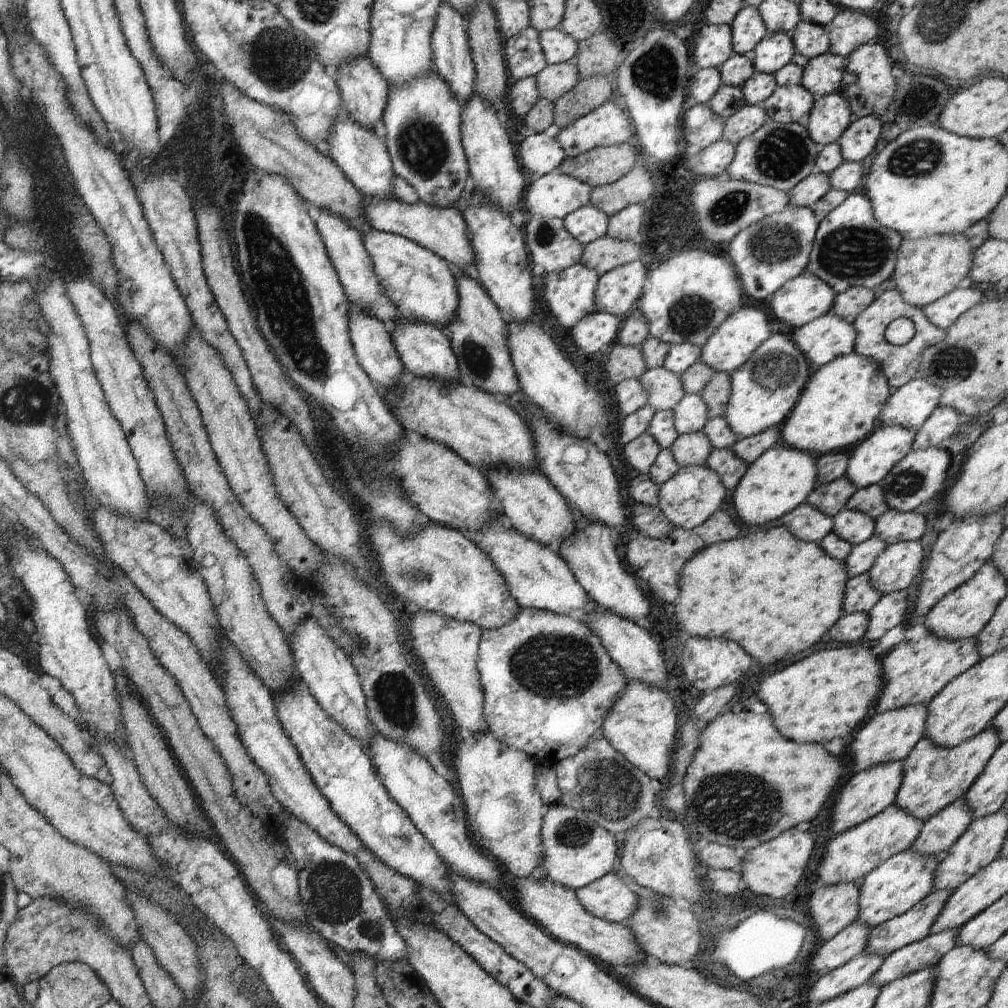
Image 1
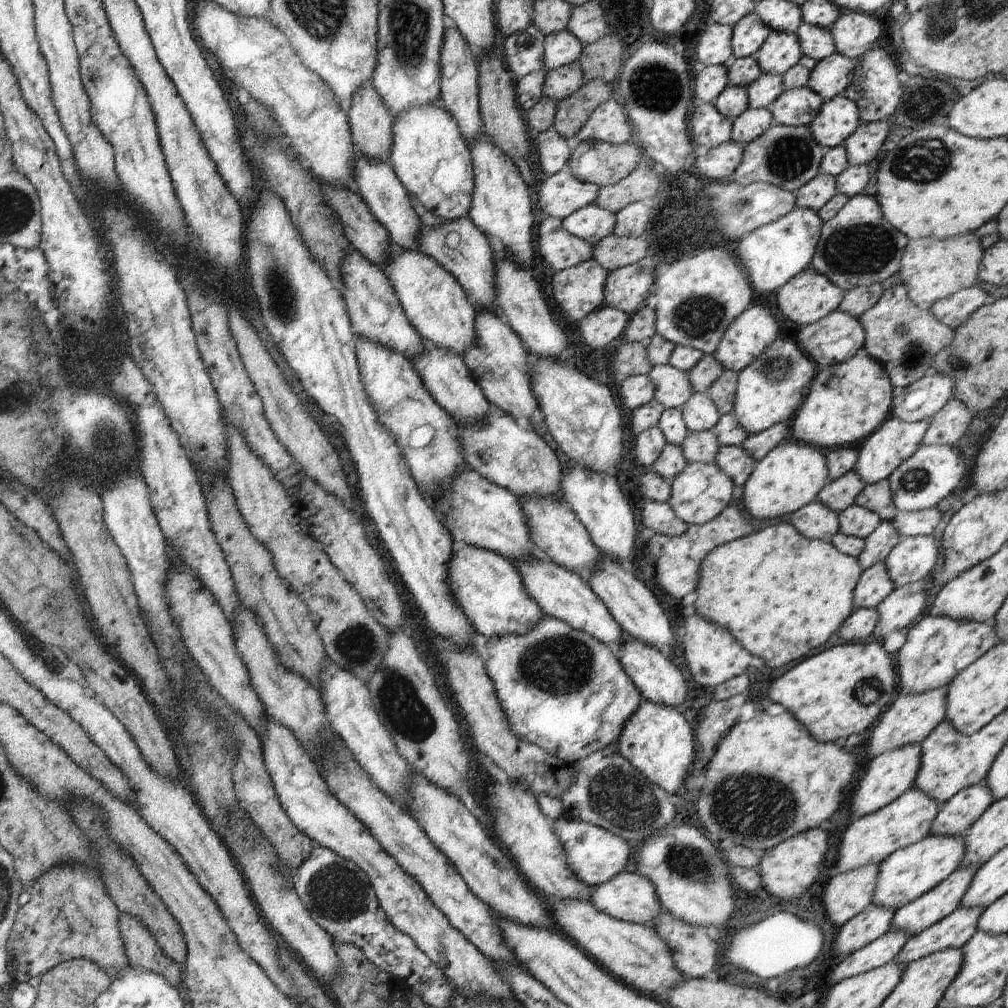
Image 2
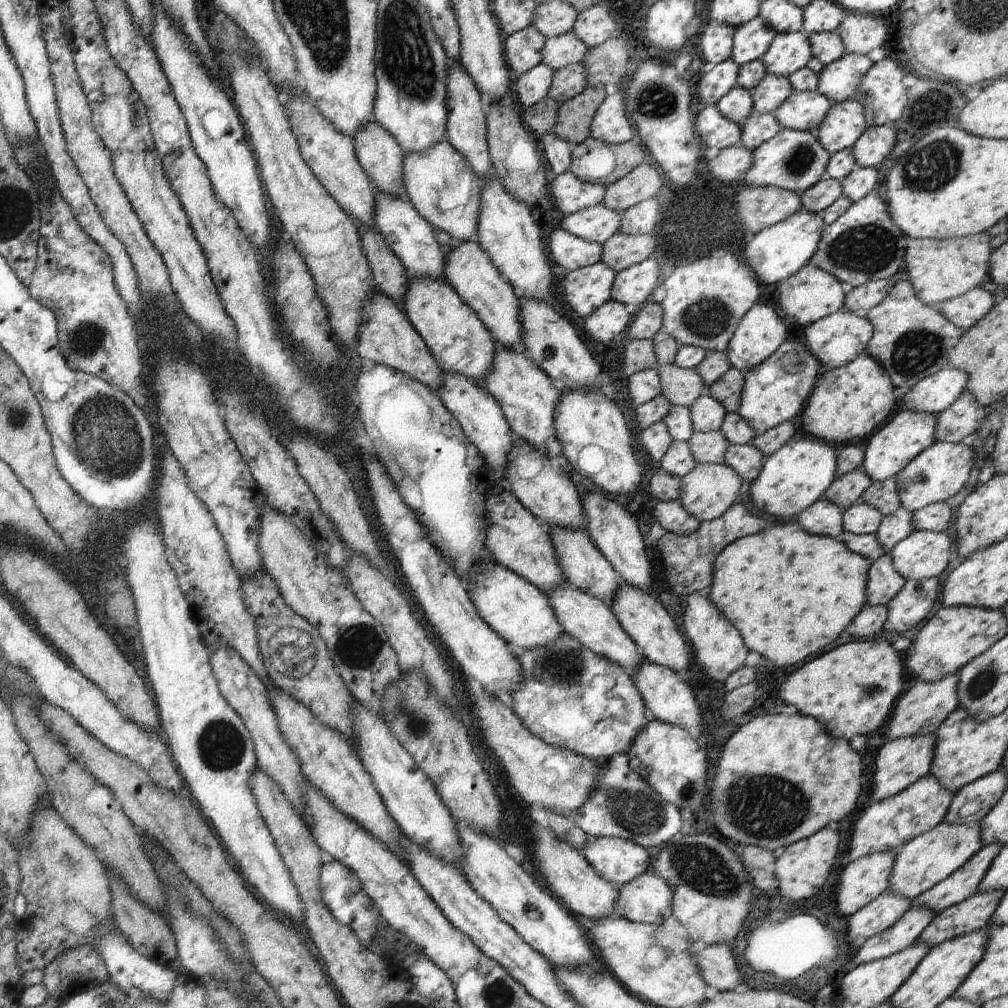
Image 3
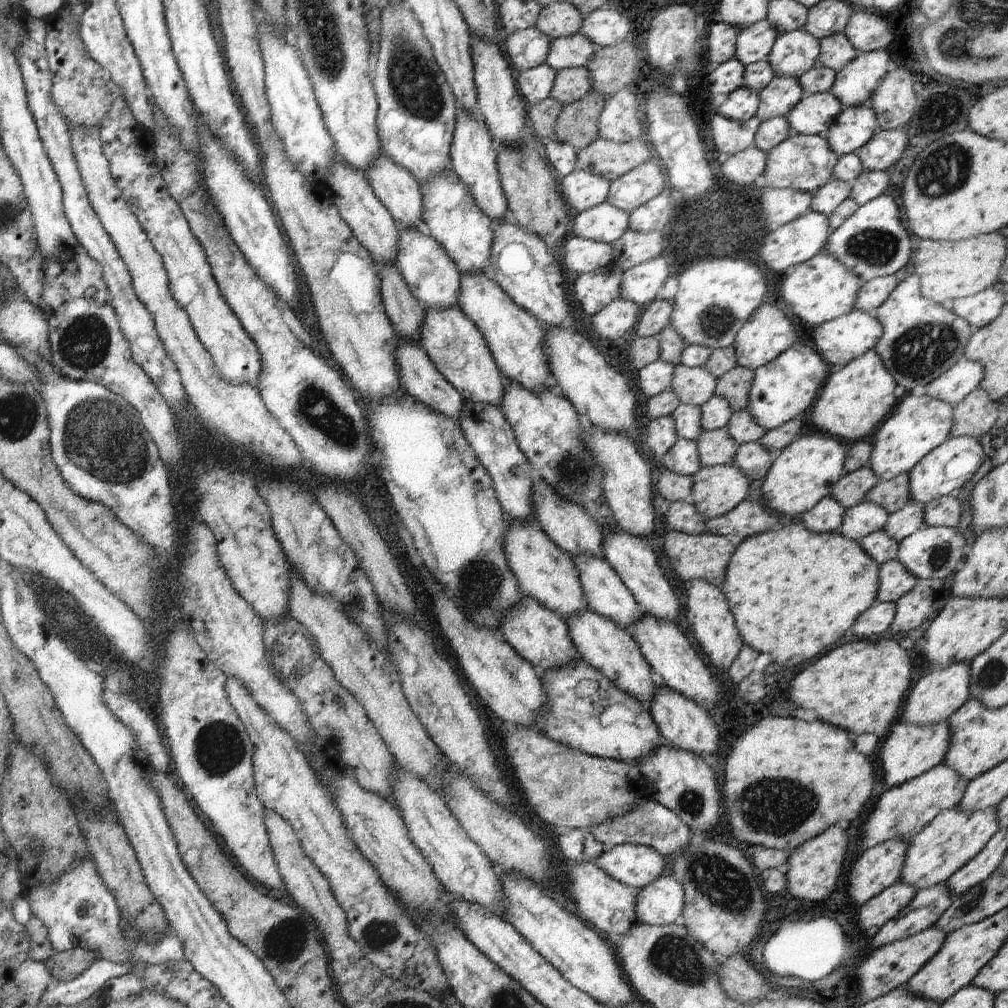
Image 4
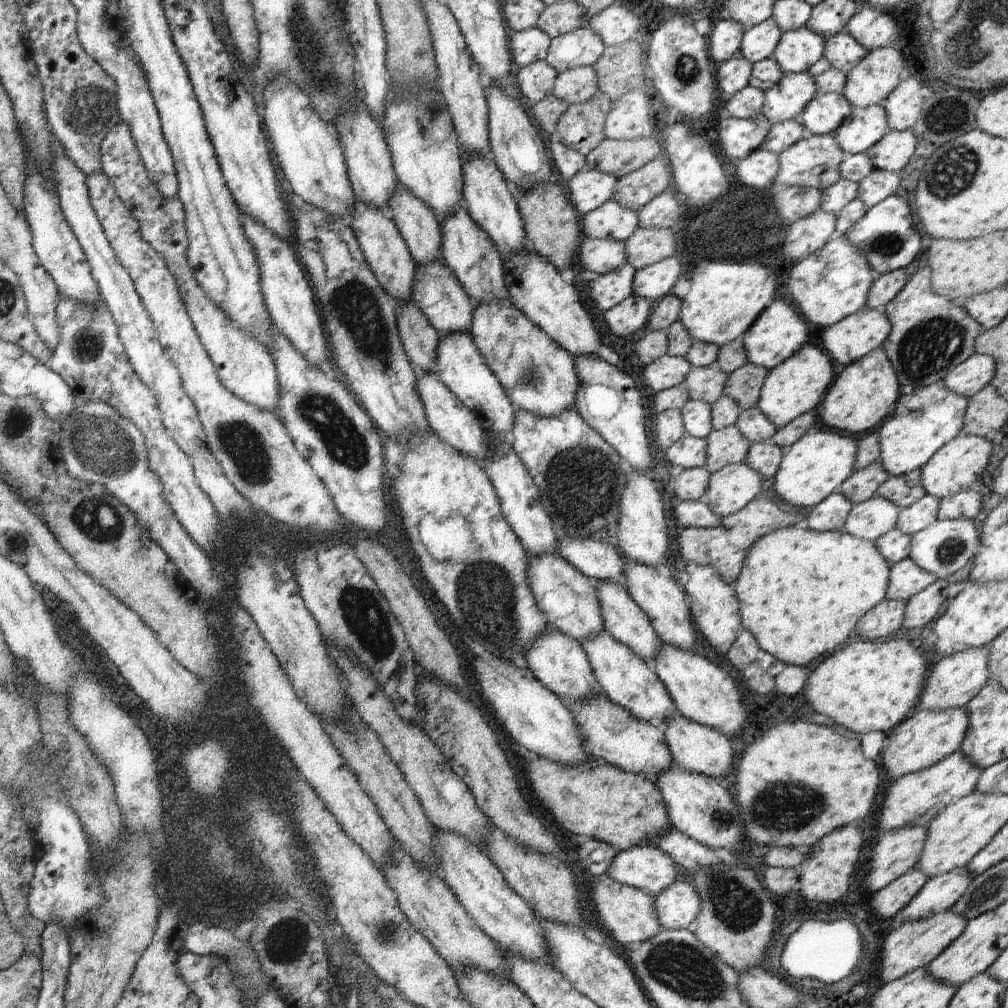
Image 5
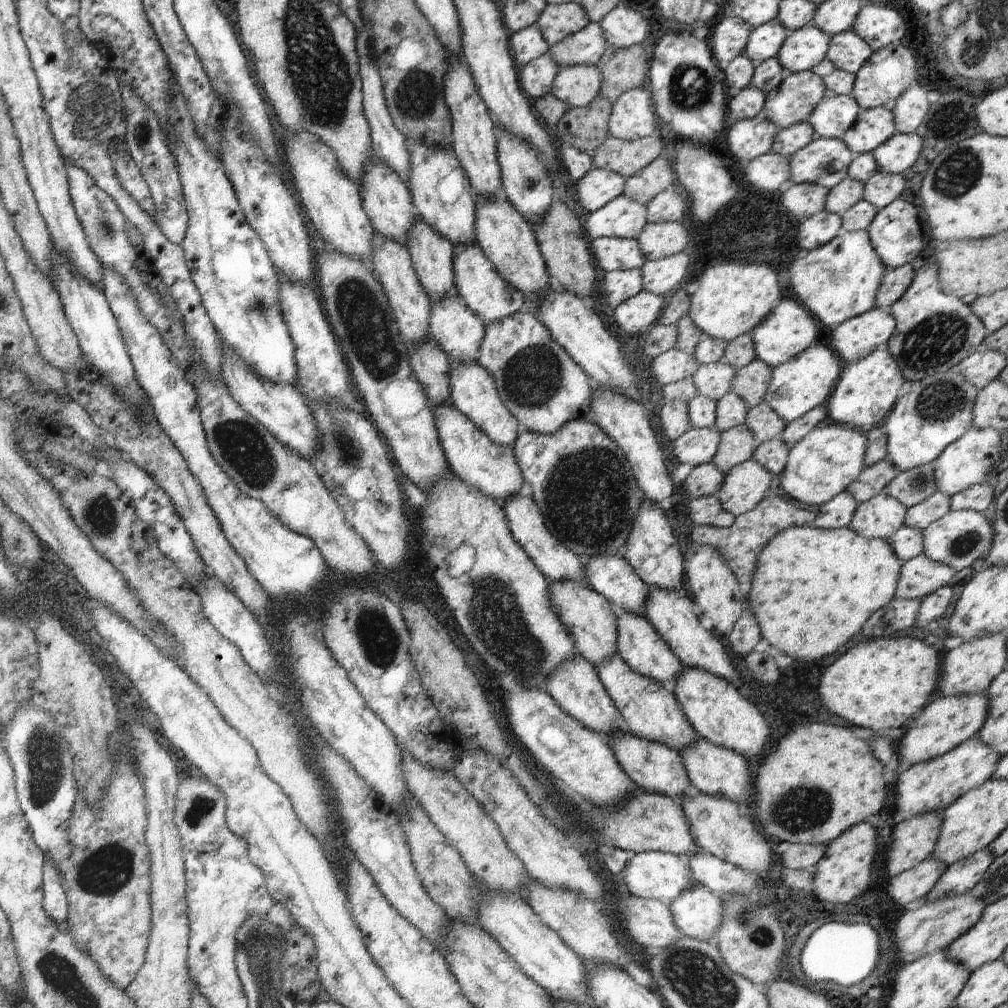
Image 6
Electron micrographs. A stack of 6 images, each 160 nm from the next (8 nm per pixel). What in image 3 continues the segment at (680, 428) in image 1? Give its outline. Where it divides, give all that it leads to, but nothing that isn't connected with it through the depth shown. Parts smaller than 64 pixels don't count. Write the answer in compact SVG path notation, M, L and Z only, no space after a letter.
M707 393L690 407L690 418L695 432L719 431L726 414L724 406Z

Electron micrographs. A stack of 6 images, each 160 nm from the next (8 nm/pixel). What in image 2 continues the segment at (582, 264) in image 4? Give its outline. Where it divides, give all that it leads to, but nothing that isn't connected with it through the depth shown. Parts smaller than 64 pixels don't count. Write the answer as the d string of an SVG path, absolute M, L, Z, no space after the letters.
M559 218L541 221L536 237L536 254L556 272L593 258L593 245L570 234Z

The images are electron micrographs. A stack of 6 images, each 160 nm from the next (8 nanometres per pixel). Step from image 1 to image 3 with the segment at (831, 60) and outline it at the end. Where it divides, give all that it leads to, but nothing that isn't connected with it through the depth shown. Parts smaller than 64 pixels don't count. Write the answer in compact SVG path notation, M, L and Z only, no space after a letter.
M846 53L843 58L832 62L820 73L817 92L830 98L834 103L854 100L860 92L862 78L874 66L864 54Z

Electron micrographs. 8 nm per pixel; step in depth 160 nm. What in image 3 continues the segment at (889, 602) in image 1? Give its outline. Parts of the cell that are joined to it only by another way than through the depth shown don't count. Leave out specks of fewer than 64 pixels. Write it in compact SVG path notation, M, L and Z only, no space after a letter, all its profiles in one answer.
M937 578L907 581L906 585L887 605L888 620L883 630L903 634L927 621L938 598Z

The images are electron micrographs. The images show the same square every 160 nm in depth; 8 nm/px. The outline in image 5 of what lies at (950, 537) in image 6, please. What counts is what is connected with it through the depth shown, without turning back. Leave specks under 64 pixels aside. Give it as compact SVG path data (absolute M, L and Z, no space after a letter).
M936 519L930 526L911 536L909 556L915 565L938 579L947 579L968 564L983 549L974 521L970 519Z

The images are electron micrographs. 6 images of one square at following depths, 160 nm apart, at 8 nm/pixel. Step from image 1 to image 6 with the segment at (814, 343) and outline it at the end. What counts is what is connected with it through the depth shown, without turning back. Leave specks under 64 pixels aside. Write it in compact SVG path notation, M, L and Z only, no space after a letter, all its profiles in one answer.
M874 307L833 327L832 348L846 362L858 362L878 348L885 348L894 334L895 320L890 311Z

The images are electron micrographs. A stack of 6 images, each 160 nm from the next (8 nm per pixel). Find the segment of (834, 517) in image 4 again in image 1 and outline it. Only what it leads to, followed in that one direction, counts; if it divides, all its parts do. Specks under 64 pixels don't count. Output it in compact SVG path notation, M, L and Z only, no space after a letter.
M804 502L780 517L782 524L798 539L819 543L833 530L833 517Z

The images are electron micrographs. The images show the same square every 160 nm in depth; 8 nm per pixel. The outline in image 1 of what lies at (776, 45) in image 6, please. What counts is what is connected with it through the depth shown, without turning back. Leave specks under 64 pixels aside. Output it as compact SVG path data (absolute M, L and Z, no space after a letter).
M746 4L731 22L732 48L736 55L743 55L768 34L757 8Z

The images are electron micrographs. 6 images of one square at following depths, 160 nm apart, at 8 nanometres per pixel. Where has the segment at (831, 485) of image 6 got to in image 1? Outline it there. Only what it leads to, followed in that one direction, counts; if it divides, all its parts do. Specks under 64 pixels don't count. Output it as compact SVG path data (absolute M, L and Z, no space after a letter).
M779 443L749 464L746 474L733 490L732 504L742 522L750 526L764 526L804 503L817 485L815 460L806 452Z

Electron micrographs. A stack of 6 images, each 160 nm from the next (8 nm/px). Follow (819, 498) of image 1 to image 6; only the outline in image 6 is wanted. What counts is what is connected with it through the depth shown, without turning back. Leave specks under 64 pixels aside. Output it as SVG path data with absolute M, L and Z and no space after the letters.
M886 458L872 466L864 466L858 478L850 483L847 491L857 503L868 502L882 494L885 486L890 484L898 473L899 470Z

